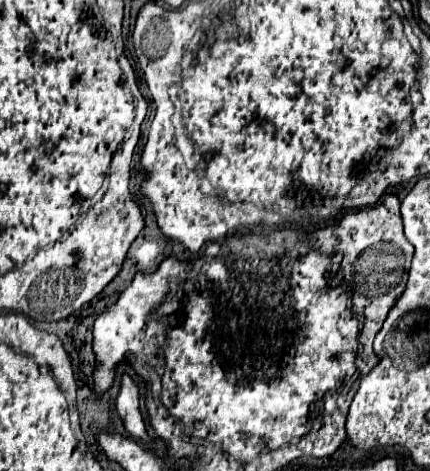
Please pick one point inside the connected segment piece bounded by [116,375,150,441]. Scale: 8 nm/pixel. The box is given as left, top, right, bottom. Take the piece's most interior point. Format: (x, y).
(127, 403)

